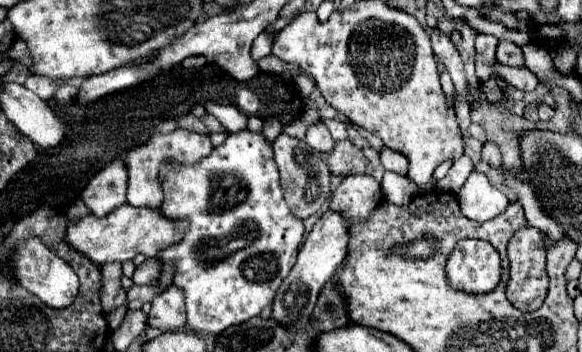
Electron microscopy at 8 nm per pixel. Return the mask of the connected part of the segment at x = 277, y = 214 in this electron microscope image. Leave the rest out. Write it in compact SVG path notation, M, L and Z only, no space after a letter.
M240 130L230 134L224 144L216 146L200 162L162 162L160 168L160 188L164 192L160 212L170 222L186 222L188 228L180 242L158 252L158 260L176 268L174 286L184 292L190 330L196 334L218 334L258 316L272 304L280 282L294 266L304 236L304 224L290 212L282 198L270 140L260 132Z

